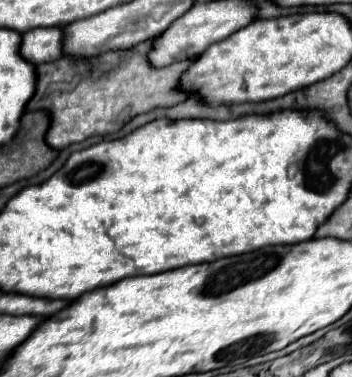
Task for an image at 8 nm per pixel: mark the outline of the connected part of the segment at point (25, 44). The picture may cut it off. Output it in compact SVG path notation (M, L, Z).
M33 28L23 34L21 56L33 64L59 60L63 56L63 38L61 28Z

